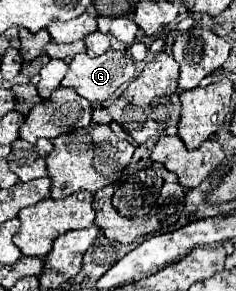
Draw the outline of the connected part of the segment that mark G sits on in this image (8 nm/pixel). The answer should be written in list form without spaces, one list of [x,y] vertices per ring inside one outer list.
[[[107,50],[101,56],[89,56],[89,54],[77,54],[71,62],[69,62],[69,70],[65,74],[65,78],[61,80],[61,86],[65,88],[73,88],[79,96],[83,96],[89,102],[103,102],[107,98],[111,98],[125,82],[129,82],[135,74],[135,62],[133,58],[129,58],[125,52],[117,52],[117,50]]]

